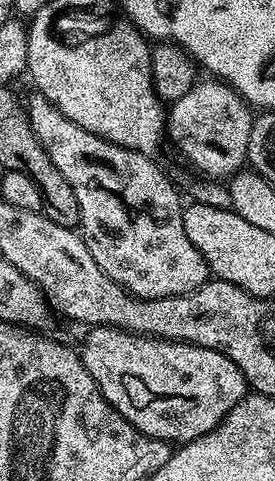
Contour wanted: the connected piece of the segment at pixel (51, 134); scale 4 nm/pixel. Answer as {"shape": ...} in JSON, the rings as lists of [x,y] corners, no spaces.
{"shape":[[[33,96],[26,102],[26,113],[34,136],[50,156],[54,168],[58,168],[58,172],[66,176],[70,188],[74,188],[80,209],[79,233],[86,248],[90,248],[90,256],[94,256],[94,264],[98,264],[98,268],[102,268],[110,280],[137,298],[169,298],[193,294],[199,286],[209,281],[210,271],[204,257],[198,248],[194,248],[194,244],[190,244],[184,231],[182,201],[176,195],[171,180],[152,163],[153,159],[149,155],[116,146],[97,134],[86,132],[59,114],[42,97]]]}

